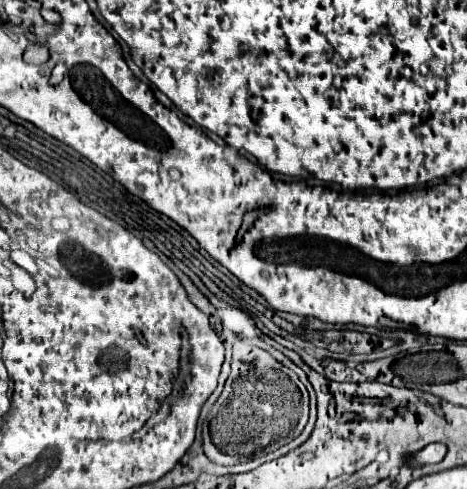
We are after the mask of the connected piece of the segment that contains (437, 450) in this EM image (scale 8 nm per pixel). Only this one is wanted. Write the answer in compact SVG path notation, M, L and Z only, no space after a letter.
M435 442L427 445L416 454L409 456L407 460L414 466L436 464L438 461L444 459L446 453L446 445L440 442Z

